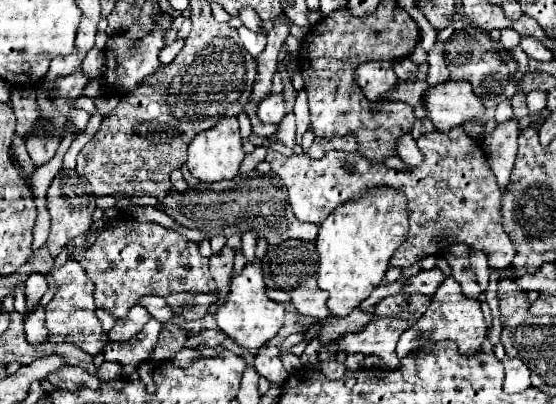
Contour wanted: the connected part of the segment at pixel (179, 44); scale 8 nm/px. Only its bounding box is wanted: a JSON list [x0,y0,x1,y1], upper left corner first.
[161,40,183,64]

